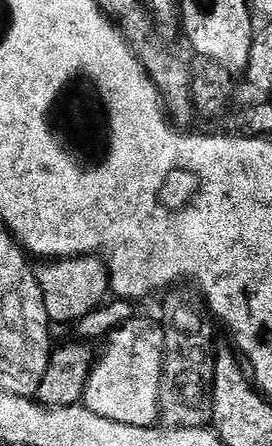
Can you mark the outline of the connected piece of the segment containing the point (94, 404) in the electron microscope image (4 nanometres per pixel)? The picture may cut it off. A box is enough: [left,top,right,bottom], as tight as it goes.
[83,317,165,427]

